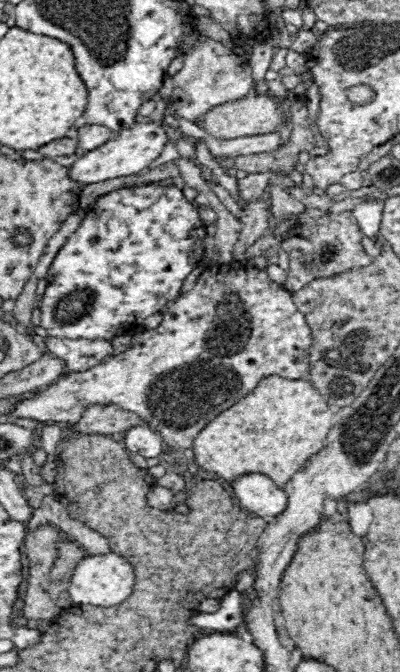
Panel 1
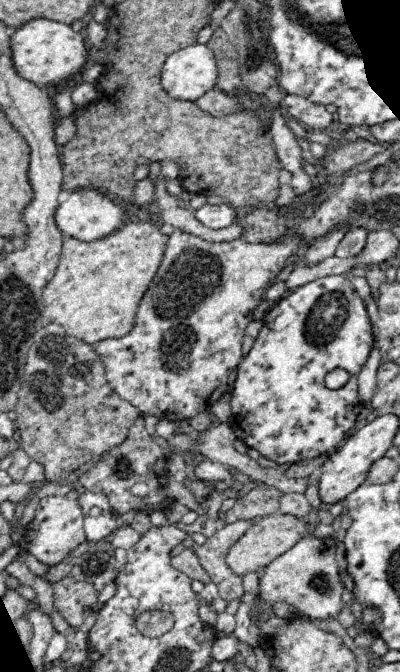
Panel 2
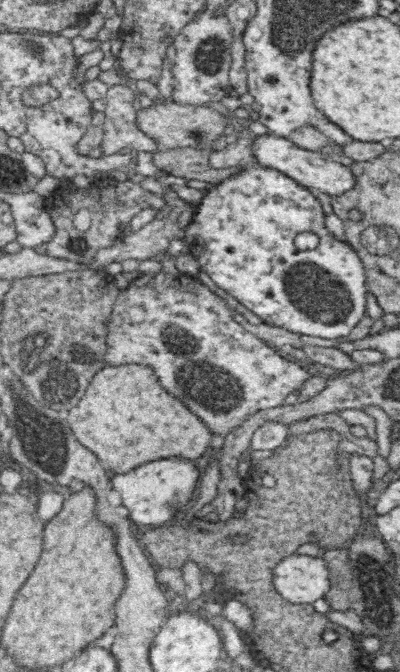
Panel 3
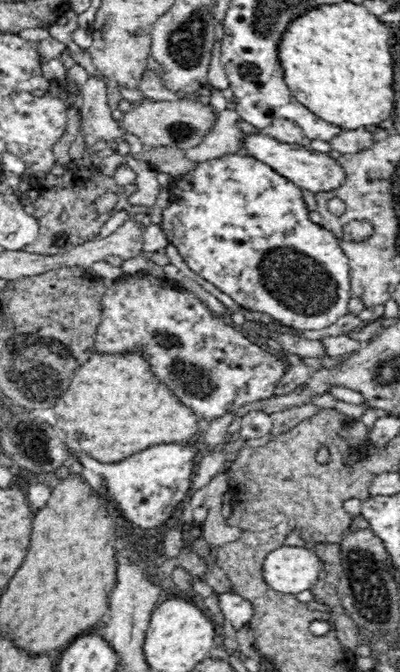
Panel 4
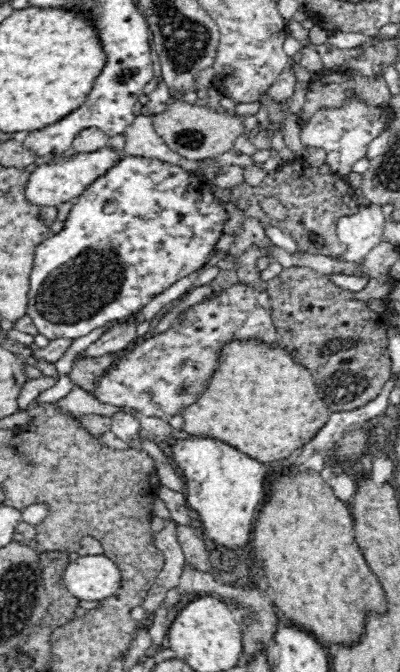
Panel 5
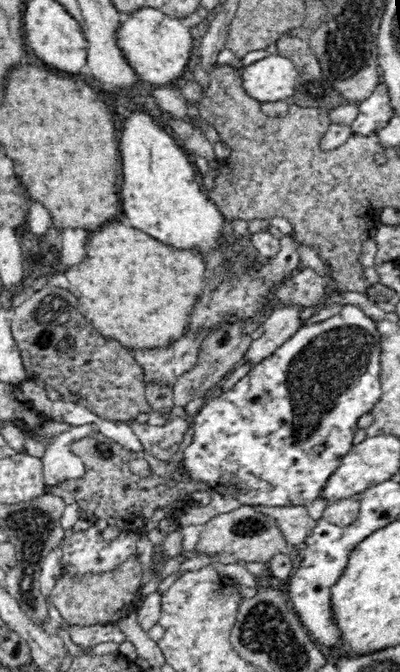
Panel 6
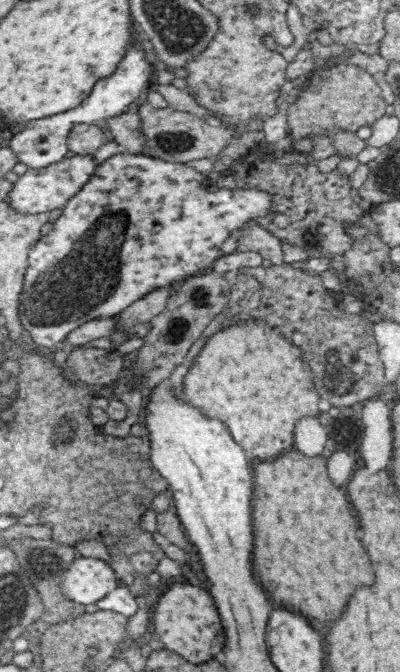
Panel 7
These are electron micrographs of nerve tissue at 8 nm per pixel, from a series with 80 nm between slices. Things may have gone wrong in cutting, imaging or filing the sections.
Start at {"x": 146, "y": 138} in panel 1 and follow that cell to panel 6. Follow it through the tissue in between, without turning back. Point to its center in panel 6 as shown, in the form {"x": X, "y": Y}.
{"x": 375, "y": 459}

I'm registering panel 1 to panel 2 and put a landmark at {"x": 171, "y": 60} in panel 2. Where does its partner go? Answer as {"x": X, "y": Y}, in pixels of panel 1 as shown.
{"x": 111, "y": 599}

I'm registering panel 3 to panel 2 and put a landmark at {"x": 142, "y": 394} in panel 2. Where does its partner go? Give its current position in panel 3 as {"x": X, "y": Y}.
{"x": 122, "y": 307}

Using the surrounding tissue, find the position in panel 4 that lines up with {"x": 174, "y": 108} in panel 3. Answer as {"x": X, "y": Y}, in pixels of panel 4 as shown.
{"x": 150, "y": 103}

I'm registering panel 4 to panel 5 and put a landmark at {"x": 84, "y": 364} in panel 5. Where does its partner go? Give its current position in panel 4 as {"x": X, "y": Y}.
{"x": 297, "y": 355}

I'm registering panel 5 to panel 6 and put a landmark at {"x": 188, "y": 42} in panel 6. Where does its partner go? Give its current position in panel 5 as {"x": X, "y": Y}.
{"x": 166, "y": 628}

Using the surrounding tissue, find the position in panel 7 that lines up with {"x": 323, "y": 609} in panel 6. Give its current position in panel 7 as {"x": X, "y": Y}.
{"x": 121, "y": 47}

